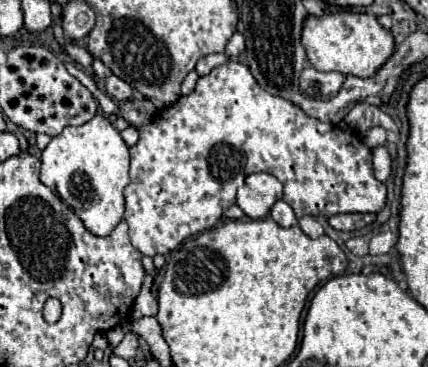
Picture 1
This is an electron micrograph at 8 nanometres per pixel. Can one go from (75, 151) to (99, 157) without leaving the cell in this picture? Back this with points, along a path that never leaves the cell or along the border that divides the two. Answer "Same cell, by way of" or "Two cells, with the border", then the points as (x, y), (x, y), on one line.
Same cell, by way of (87, 152)

